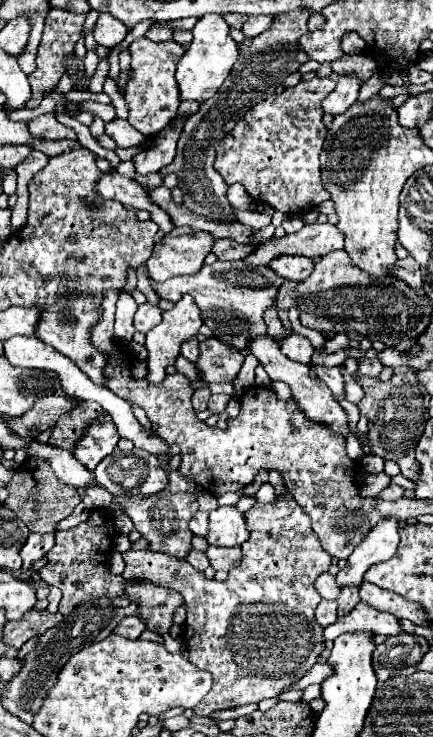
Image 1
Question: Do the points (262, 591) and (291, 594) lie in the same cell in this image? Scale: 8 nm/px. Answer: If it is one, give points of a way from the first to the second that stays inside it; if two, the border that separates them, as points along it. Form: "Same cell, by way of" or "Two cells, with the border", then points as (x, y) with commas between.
Same cell, by way of (278, 583)

